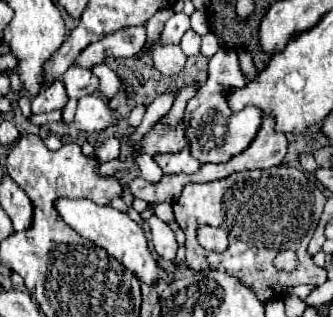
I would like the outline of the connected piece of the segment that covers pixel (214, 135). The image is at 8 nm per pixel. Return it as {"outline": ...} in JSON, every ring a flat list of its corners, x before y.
{"outline":[[219,49,209,59,209,79,205,85,199,87,199,91,189,99,183,115,185,123,185,135,189,141,189,153,199,163,225,163,235,153,241,153,251,143,251,137,255,137,259,125,261,125,261,113,255,107,245,107,239,113,231,113,229,105,225,103,225,95,229,87,243,85,243,77,239,73,239,59,233,49]]}

